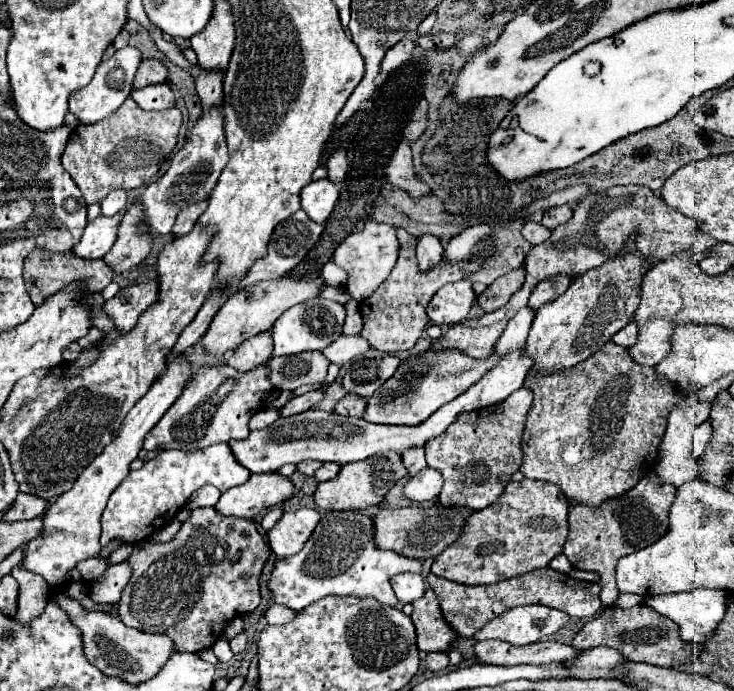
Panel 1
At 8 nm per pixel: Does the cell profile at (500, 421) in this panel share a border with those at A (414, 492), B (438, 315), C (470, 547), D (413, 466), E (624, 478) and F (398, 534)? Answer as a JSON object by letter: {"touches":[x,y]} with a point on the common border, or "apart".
{"A":{"touches":[442,478]},"B":"apart","C":{"touches":[496,500]},"D":{"touches":[425,456]},"E":{"touches":[525,424]},"F":{"touches":[456,504]}}

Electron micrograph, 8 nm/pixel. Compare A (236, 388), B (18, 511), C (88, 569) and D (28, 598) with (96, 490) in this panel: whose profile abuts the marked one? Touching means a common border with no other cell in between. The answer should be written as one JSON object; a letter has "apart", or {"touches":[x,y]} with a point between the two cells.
{"A":{"touches":[165,411]},"B":{"touches":[45,510]},"C":{"touches":[85,559]},"D":{"touches":[37,574]}}

